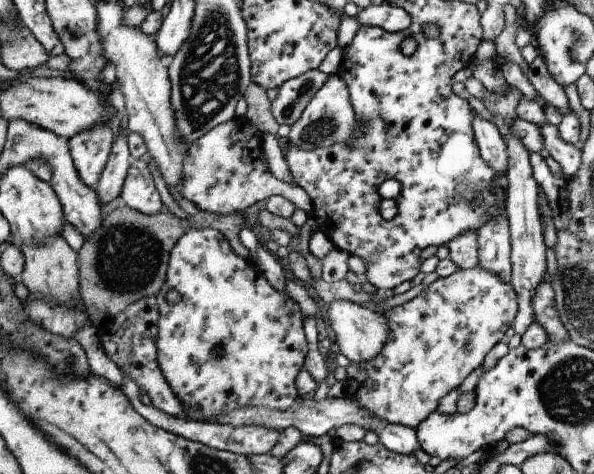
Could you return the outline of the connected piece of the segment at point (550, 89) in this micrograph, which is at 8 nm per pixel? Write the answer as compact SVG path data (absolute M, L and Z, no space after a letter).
M539 54L526 75L549 107L554 106L556 109L560 109L563 115L571 111L565 89L548 72L544 55Z

